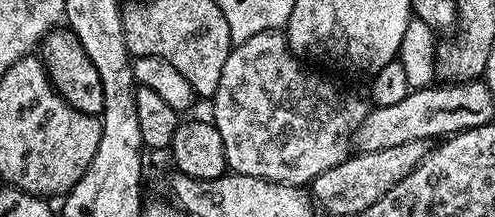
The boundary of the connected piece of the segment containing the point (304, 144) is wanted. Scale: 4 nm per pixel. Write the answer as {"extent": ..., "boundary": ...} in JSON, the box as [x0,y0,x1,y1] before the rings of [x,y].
{"extent":[211,31,366,187],"boundary":[[[281,31],[260,33],[230,48],[227,63],[223,63],[223,75],[219,75],[219,87],[211,98],[211,123],[223,139],[225,163],[232,172],[301,187],[346,159],[347,151],[341,140],[346,140],[365,117],[366,102],[344,101],[335,86],[312,77],[304,68],[308,69],[294,57]]]}

